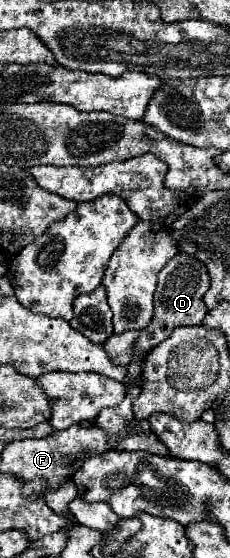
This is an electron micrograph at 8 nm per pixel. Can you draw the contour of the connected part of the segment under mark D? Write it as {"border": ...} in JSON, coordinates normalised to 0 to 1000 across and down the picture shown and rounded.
{"border":[[[770,453],[691,489],[691,507],[683,507],[683,522],[674,522],[674,565],[657,572],[657,579],[639,582],[639,590],[604,593],[604,611],[587,611],[587,640],[570,640],[552,665],[570,672],[570,683],[543,683],[543,722],[561,729],[570,719],[587,719],[613,704],[604,690],[596,690],[596,676],[613,668],[613,643],[639,636],[639,629],[657,629],[674,618],[691,618],[709,608],[726,608],[761,586],[796,586],[796,582],[874,582],[883,568],[900,561],[883,529],[909,518],[909,489],[900,478],[857,464],[830,461],[822,453]]]}

